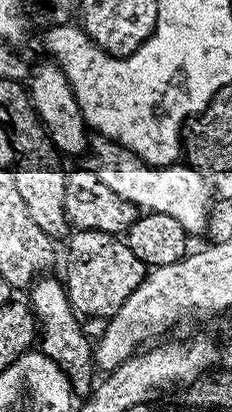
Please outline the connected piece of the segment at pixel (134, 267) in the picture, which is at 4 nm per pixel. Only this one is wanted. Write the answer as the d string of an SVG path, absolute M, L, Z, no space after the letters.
M76 230L67 237L66 243L68 243L68 249L62 252L62 264L64 260L62 279L73 308L84 318L87 316L112 317L122 306L122 302L126 302L126 298L130 298L130 294L138 290L138 286L144 281L146 266L138 258L134 258L134 250L130 250L119 235L111 232Z

